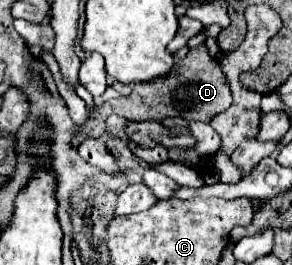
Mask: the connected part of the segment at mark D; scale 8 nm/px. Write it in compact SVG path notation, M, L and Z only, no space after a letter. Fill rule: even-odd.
M198 45L188 53L186 59L182 59L180 65L174 65L174 71L166 79L154 79L154 83L136 83L132 87L130 97L116 97L90 109L86 123L76 127L74 139L70 143L72 147L76 147L88 137L102 137L102 125L106 117L112 113L122 113L122 117L128 117L132 121L146 121L146 119L160 121L166 117L184 117L186 121L210 123L210 119L226 111L230 103L232 103L230 83L222 73L220 63L214 57L210 57L206 45ZM116 107L120 107L122 111L118 111Z

